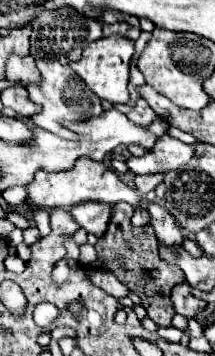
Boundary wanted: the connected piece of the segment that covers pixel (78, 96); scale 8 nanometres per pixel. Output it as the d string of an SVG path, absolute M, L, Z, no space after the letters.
M36 60L36 66L40 70L40 82L26 84L30 100L42 106L42 112L32 118L34 126L40 126L40 128L44 128L52 134L62 136L62 138L74 138L76 134L60 124L66 116L84 116L84 118L88 118L88 116L102 114L100 98L92 90L86 88L86 84L80 80L80 76L76 76L76 72L72 72L70 66L64 66L60 62L44 62L44 60Z

